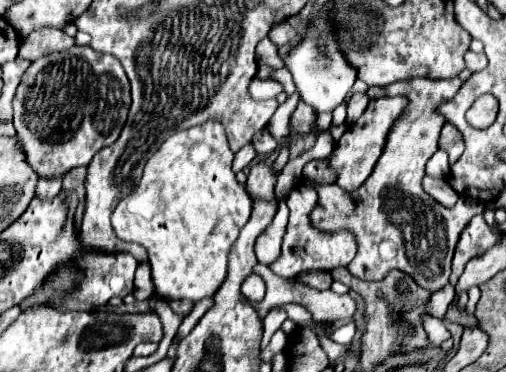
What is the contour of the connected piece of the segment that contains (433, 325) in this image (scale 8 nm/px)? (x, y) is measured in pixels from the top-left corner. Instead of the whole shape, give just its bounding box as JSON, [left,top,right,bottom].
[424,315,451,347]

